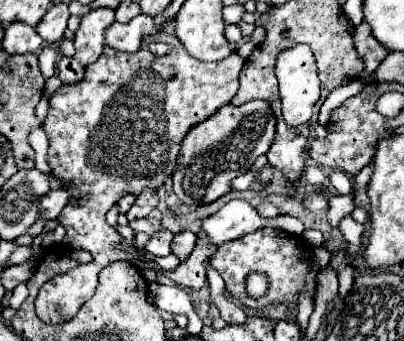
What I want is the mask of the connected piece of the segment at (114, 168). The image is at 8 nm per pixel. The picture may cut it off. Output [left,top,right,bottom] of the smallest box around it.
[36,31,242,325]

